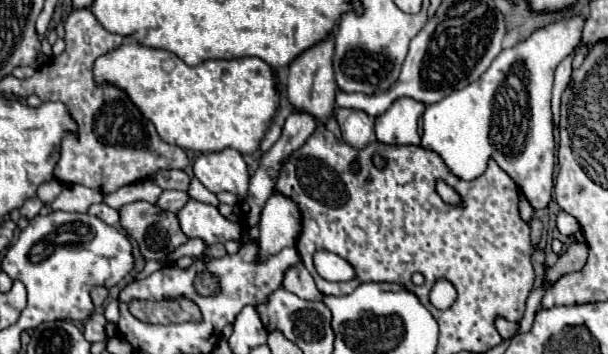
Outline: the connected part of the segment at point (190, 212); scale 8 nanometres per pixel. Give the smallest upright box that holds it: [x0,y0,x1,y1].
[177,199,241,245]

